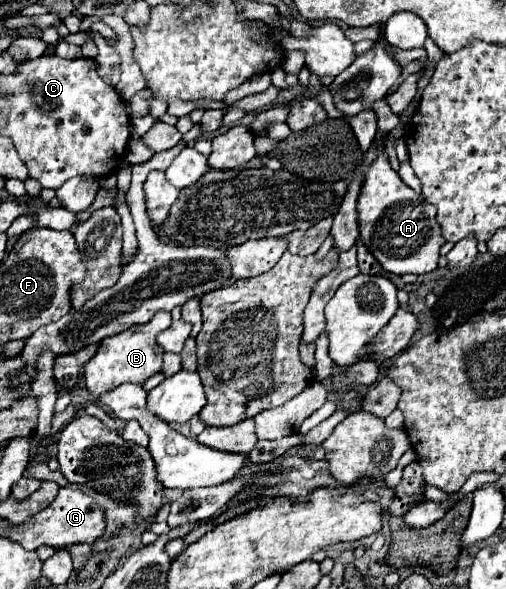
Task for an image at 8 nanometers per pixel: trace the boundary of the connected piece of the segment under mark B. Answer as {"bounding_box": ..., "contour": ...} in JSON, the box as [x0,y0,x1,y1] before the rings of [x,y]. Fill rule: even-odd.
{"bounding_box":[83,311,171,393],"contour":[[[159,311],[159,313],[153,315],[153,319],[149,323],[131,325],[131,327],[119,331],[117,335],[105,337],[97,345],[97,353],[83,367],[87,389],[91,393],[105,393],[105,391],[109,391],[109,389],[113,389],[121,383],[139,383],[141,385],[151,375],[159,373],[163,349],[157,345],[155,337],[157,337],[159,331],[167,329],[169,325],[171,325],[171,313]]]}

